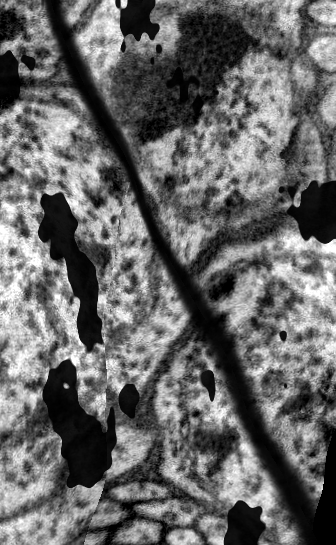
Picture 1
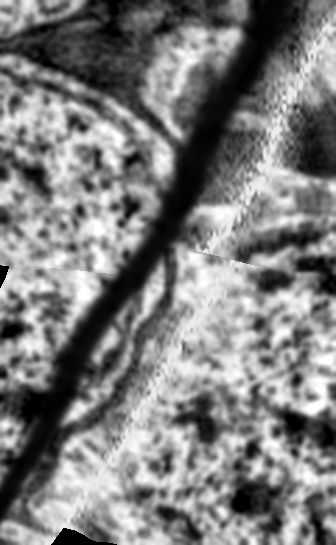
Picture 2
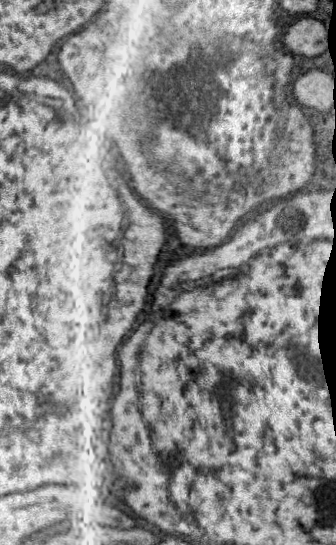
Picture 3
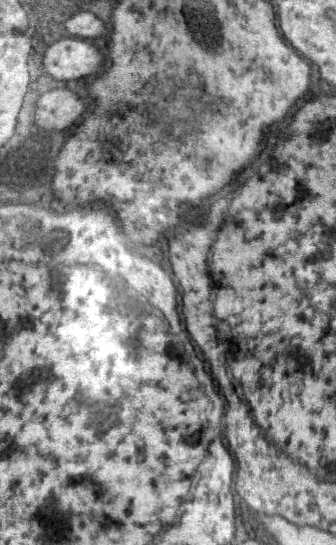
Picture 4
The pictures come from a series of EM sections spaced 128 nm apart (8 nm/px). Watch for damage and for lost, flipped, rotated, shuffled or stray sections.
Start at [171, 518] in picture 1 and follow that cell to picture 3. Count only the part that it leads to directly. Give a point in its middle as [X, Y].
[124, 541]

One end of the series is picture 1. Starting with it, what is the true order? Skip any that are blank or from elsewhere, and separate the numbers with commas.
1, 3, 4, 2

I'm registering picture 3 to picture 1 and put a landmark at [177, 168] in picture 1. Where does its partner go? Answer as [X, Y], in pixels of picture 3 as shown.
[176, 176]

